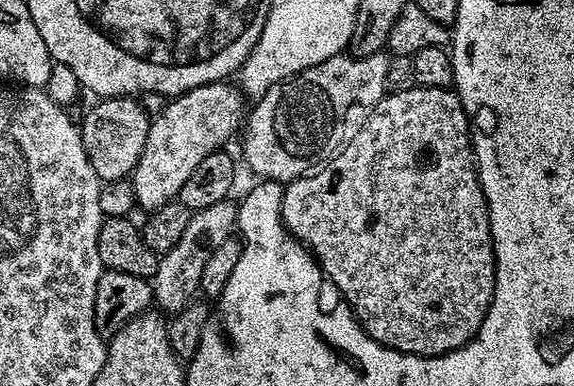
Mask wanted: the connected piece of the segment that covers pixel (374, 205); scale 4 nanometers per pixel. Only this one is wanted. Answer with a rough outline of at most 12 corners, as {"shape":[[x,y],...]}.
{"shape":[[453,90],[387,94],[282,224],[362,330],[443,355],[494,242]]}

